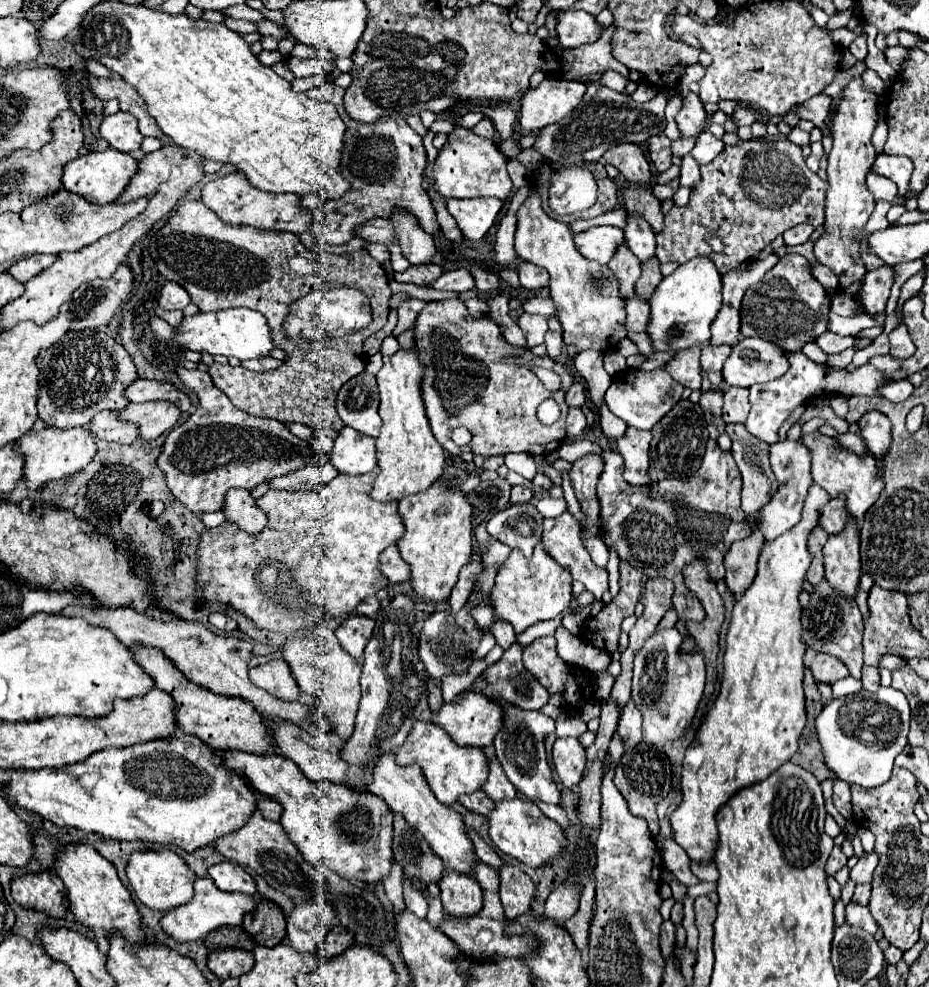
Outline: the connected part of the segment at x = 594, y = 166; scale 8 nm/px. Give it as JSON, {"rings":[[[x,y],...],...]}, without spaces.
{"rings":[[[600,162],[588,163],[586,167],[592,171],[592,175],[594,175],[594,179],[598,183],[598,199],[590,207],[590,211],[574,213],[572,215],[574,219],[592,219],[592,217],[598,217],[598,215],[614,209],[614,205],[616,205],[616,183],[612,179],[608,179],[604,165]]]}

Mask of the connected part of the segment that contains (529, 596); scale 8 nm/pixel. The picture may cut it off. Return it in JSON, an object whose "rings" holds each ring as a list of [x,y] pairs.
{"rings":[[[536,547],[532,557],[524,557],[520,551],[512,551],[496,575],[496,585],[492,589],[494,617],[508,621],[516,633],[522,633],[526,627],[554,619],[560,615],[572,599],[572,575],[564,571],[550,555],[544,555],[542,547]]]}

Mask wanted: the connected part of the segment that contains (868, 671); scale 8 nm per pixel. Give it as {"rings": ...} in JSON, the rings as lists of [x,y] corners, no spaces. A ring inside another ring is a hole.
{"rings":[[[862,667],[862,689],[864,691],[878,691],[880,689],[880,671],[878,667]]]}

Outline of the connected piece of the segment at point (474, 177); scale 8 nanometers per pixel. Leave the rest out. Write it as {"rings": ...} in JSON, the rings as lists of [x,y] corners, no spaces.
{"rings":[[[456,127],[446,145],[438,151],[434,161],[434,191],[444,199],[470,199],[470,197],[496,197],[506,201],[512,194],[513,184],[506,171],[506,157],[494,147],[490,139],[484,139],[470,129]]]}

